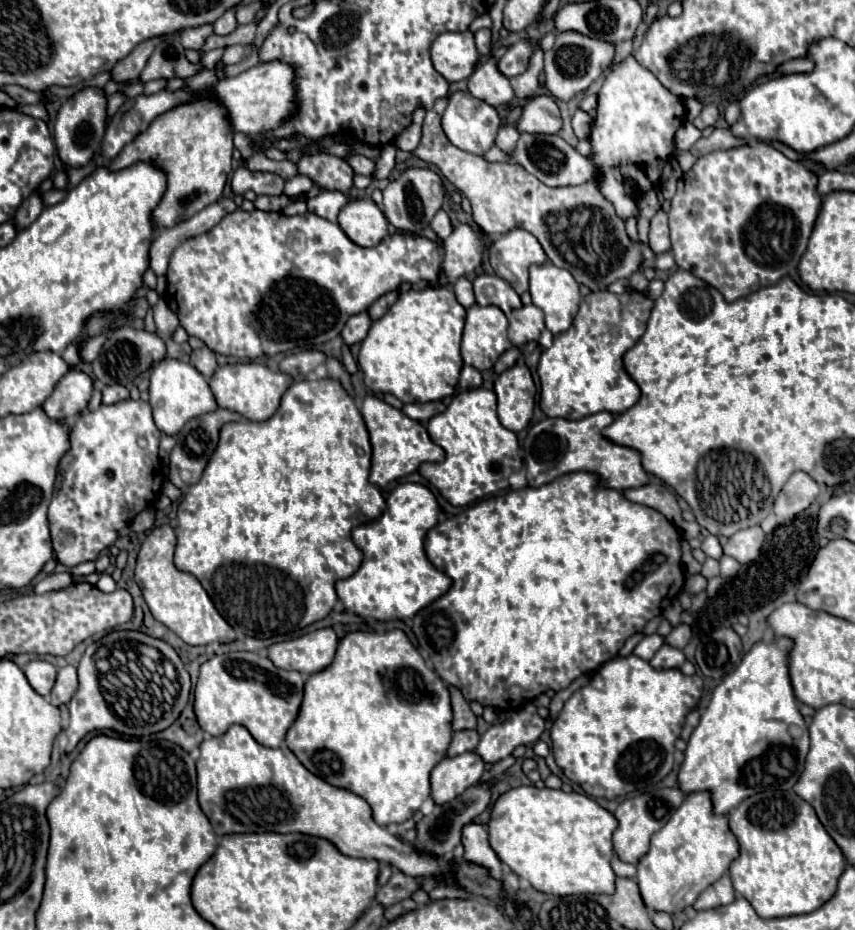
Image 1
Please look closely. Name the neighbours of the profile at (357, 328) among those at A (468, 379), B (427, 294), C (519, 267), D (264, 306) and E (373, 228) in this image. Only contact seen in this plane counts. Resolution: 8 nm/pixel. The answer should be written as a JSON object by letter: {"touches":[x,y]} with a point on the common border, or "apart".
{"A":"apart","B":{"touches":[366,334]},"C":"apart","D":{"touches":[348,320]},"E":"apart"}

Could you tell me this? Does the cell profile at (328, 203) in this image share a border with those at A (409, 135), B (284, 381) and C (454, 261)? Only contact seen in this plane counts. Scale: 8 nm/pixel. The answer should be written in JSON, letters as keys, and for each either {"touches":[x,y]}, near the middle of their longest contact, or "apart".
{"A":"apart","B":"apart","C":"apart"}

